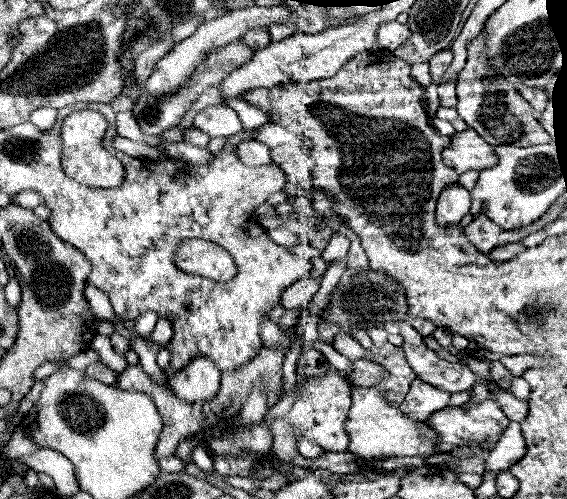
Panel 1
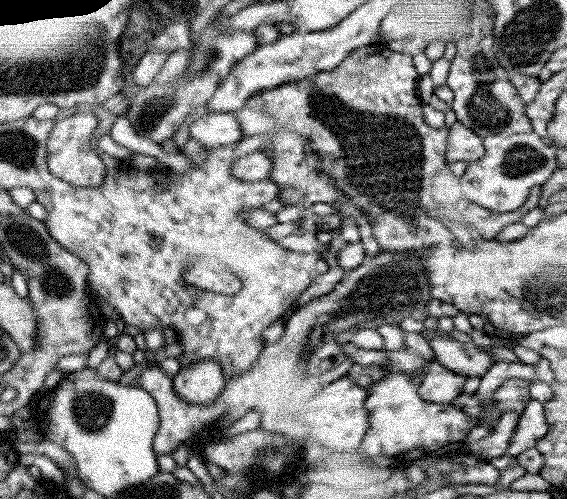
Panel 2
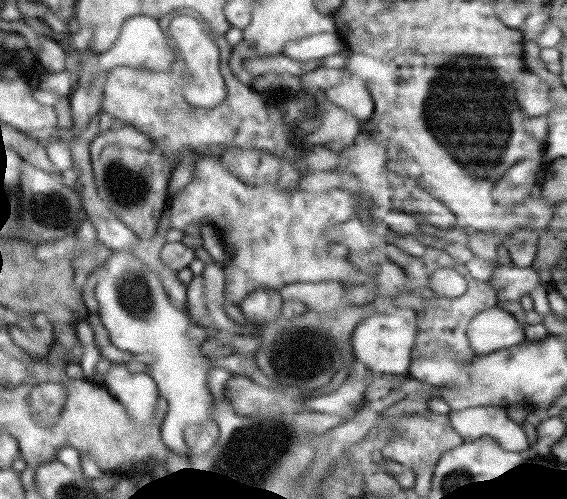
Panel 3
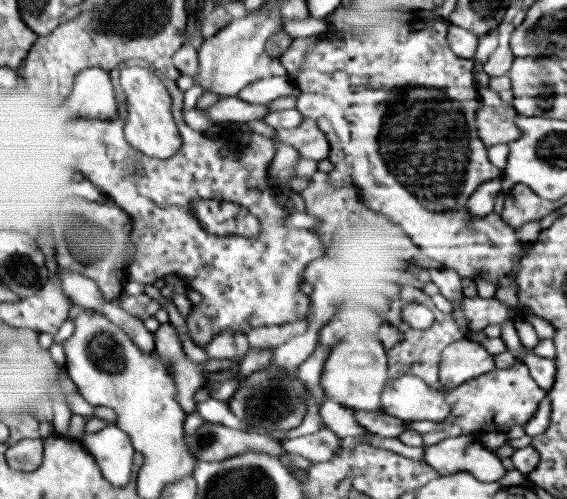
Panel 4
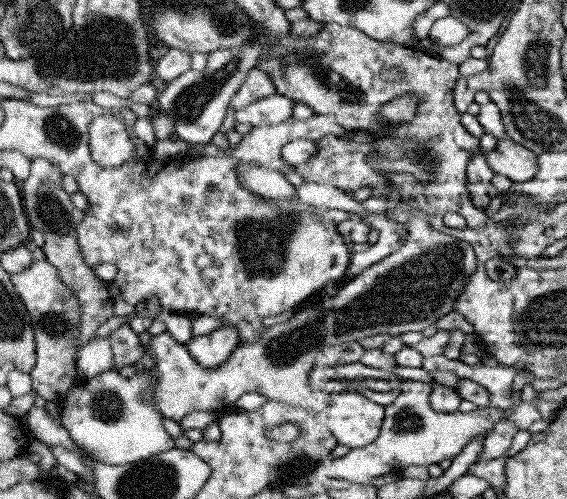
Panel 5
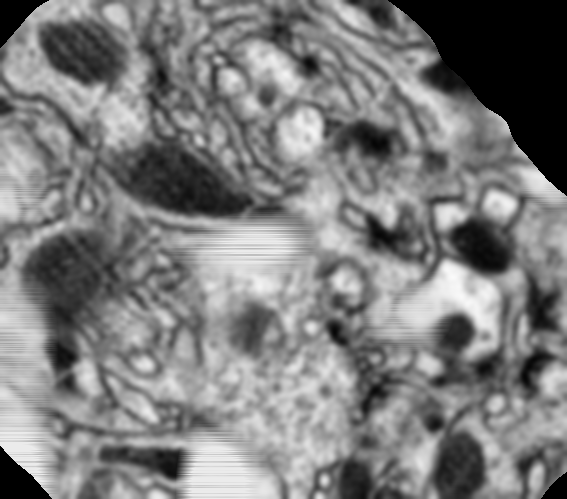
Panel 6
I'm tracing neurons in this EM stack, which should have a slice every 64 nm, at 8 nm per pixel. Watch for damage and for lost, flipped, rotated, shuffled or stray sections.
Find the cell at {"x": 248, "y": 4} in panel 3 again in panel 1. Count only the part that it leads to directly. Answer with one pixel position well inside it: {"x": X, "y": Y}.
{"x": 123, "y": 104}

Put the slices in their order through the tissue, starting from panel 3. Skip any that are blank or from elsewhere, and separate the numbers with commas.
3, 4, 1, 2, 6, 5

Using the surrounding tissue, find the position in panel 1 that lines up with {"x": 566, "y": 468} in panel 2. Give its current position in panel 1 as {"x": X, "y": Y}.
{"x": 540, "y": 491}

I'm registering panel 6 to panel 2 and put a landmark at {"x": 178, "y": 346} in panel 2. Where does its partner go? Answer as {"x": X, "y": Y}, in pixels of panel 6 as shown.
{"x": 342, "y": 322}

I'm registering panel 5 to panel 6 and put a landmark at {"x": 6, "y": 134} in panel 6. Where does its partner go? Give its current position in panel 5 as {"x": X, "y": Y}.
{"x": 557, "y": 207}

